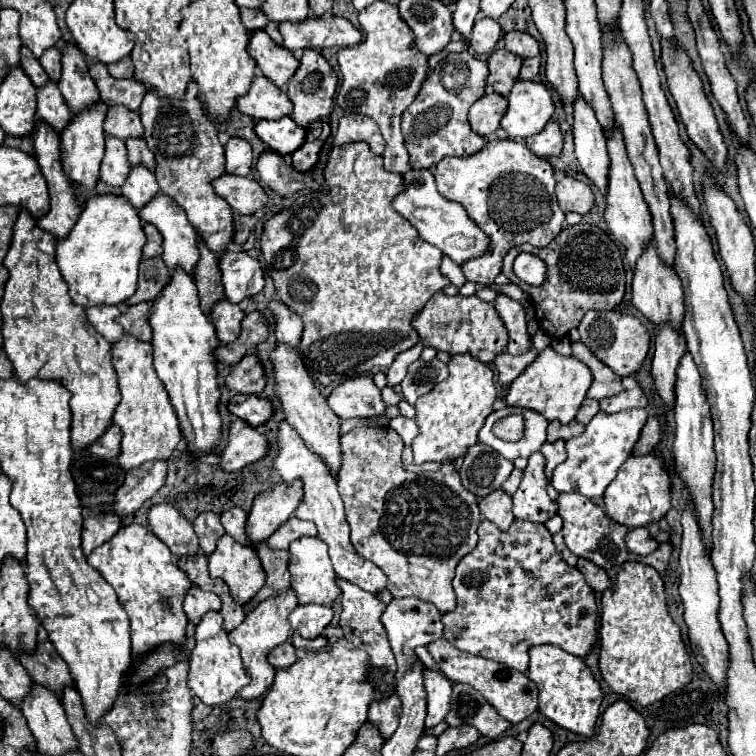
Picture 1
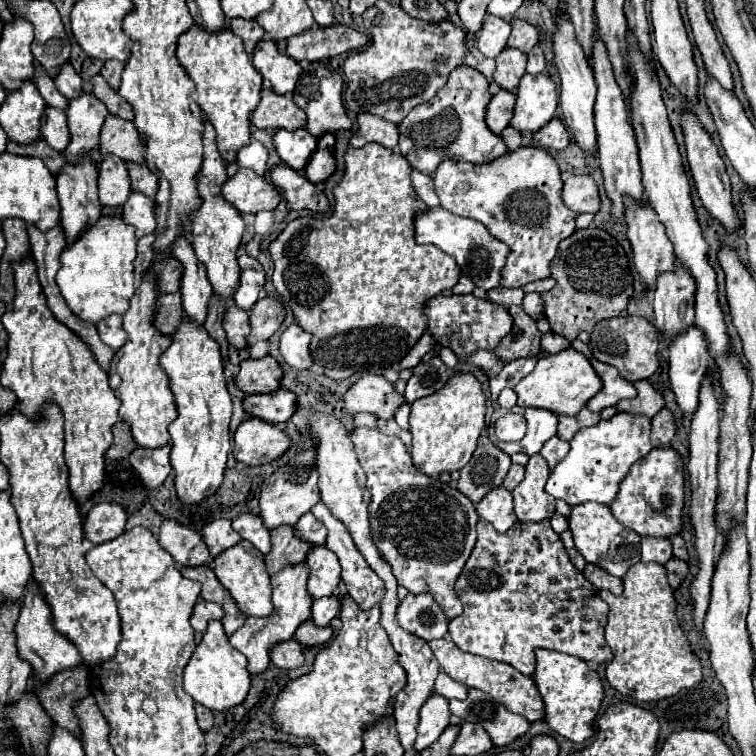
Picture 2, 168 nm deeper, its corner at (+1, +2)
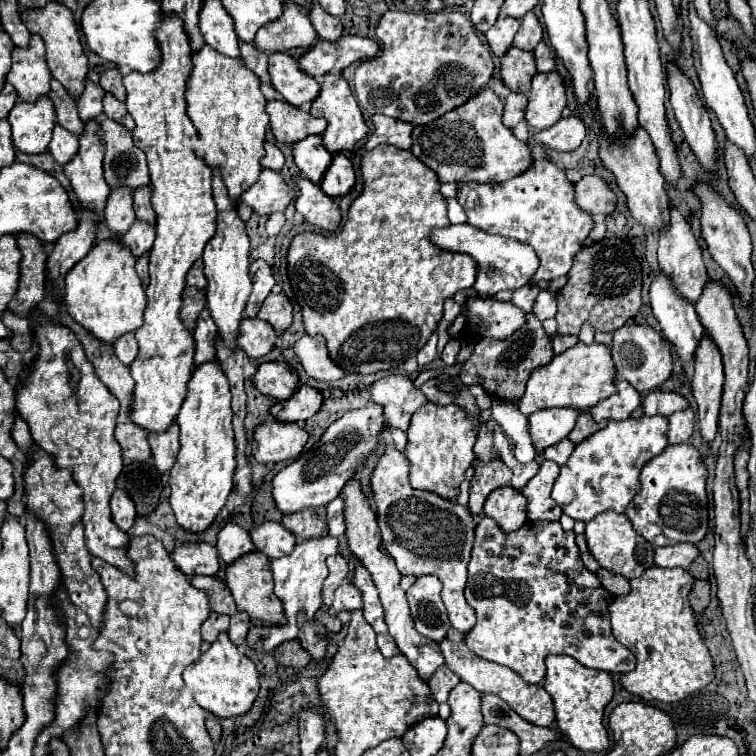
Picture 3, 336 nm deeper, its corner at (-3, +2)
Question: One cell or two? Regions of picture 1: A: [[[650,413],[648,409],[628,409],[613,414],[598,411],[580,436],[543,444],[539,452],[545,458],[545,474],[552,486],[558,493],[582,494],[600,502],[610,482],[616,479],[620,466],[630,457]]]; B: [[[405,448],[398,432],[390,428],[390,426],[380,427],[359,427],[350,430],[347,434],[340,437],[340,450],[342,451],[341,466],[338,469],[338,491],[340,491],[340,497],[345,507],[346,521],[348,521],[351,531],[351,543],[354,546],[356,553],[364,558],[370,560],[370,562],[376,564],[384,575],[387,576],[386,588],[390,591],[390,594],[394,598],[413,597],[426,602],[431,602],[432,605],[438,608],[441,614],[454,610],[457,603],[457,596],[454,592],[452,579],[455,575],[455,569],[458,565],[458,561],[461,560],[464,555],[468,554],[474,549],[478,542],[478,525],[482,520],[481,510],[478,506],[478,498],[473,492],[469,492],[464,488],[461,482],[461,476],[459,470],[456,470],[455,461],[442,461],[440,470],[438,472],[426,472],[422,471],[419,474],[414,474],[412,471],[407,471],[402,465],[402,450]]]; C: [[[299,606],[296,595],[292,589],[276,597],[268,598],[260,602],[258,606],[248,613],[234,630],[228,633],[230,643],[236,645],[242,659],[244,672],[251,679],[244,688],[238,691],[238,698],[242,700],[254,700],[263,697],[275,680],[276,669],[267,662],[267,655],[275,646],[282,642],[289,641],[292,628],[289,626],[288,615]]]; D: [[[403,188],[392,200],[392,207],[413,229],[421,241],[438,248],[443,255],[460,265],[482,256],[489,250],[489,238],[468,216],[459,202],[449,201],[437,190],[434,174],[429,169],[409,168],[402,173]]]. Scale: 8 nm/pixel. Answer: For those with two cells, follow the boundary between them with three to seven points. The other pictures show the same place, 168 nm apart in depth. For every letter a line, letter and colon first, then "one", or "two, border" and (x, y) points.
A: two, border (565, 441), (566, 457), (552, 472), (550, 480)
B: one
C: one
D: one

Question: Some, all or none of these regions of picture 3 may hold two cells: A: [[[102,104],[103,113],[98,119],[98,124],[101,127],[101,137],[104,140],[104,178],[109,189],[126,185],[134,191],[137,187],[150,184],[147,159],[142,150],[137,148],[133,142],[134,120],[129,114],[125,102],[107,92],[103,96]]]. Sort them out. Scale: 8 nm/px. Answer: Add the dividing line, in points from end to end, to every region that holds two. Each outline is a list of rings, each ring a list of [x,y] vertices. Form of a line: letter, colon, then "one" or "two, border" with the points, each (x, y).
A: two, border (102, 115), (122, 123), (131, 131)

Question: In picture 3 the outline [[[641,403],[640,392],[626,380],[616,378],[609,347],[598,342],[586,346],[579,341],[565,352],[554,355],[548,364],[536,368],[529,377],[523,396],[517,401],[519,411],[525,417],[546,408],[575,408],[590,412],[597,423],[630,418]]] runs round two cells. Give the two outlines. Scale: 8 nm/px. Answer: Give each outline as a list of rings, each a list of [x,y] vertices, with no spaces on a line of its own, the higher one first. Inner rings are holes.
[[[577,341],[575,346],[554,355],[551,362],[539,366],[531,373],[525,392],[518,399],[517,405],[525,417],[546,408],[575,408],[579,411],[588,411],[600,400],[615,393],[614,377],[616,371],[609,347],[598,342],[586,346],[583,342]]]
[[[614,377],[614,386],[616,391],[612,396],[600,400],[588,410],[597,423],[630,418],[631,413],[642,403],[640,392],[632,388],[626,380]]]

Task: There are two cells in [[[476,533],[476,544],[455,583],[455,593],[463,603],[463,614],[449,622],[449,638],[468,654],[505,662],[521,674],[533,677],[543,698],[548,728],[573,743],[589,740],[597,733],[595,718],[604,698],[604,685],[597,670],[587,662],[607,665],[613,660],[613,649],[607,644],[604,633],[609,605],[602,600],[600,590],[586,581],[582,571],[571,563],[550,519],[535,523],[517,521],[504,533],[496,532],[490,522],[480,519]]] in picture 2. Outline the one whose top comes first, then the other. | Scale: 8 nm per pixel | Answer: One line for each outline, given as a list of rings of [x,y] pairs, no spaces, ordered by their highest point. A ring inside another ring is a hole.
[[[480,519],[476,524],[476,533],[476,544],[454,587],[458,600],[463,603],[463,614],[452,618],[448,624],[448,636],[460,650],[505,662],[530,677],[536,669],[536,649],[567,653],[598,665],[607,665],[613,660],[613,649],[607,644],[604,633],[609,605],[602,600],[600,590],[586,581],[582,571],[571,563],[550,519],[535,523],[517,521],[504,533],[496,532],[490,522]]]
[[[536,649],[536,669],[533,680],[543,698],[544,720],[559,736],[580,744],[597,733],[597,714],[604,698],[604,685],[597,670],[587,662],[563,652]]]

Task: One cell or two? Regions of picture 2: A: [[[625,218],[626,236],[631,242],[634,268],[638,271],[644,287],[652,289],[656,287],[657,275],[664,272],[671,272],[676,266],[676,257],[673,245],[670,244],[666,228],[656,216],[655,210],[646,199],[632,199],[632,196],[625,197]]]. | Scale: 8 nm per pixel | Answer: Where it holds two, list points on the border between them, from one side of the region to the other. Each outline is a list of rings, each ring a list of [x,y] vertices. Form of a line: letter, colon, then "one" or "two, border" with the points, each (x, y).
A: one

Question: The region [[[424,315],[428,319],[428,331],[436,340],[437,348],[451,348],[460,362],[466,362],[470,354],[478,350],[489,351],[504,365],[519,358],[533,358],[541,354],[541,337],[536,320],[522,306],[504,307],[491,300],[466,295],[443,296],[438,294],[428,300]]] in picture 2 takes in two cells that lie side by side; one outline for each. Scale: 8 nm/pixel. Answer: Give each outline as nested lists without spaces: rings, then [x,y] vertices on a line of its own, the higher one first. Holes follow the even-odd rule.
[[[472,293],[466,295],[443,296],[438,294],[428,300],[424,315],[428,319],[428,331],[436,340],[437,348],[451,348],[460,362],[466,362],[470,354],[478,350],[493,352],[506,334],[512,333],[513,319],[508,307],[495,304],[491,300],[477,298]]]
[[[508,306],[508,311],[513,319],[512,333],[506,334],[492,354],[504,365],[519,358],[539,356],[542,352],[542,332],[536,320],[525,313],[522,306]]]

